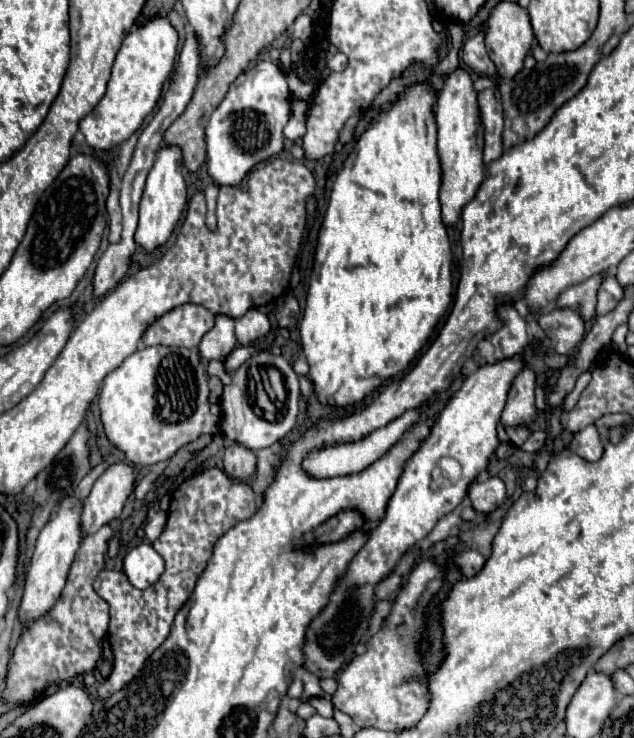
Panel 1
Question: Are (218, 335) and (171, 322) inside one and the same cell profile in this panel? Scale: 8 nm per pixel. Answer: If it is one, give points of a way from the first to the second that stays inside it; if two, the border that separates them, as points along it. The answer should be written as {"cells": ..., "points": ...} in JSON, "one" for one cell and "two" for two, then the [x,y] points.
{"cells":"two","points":[[198,349],[203,336],[215,326],[216,315]]}

